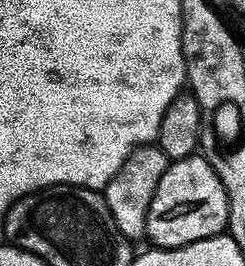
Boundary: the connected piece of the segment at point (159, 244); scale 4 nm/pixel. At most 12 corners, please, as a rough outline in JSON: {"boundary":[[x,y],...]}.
{"boundary":[[206,157],[176,158],[153,192],[146,241],[181,248],[227,229]]}

